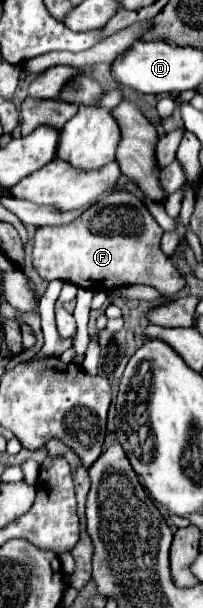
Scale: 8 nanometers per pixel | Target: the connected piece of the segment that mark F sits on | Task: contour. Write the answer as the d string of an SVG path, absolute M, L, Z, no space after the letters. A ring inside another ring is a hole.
M118 192L96 202L72 224L36 228L32 262L44 280L64 280L88 290L148 284L168 296L180 292L186 282L174 262L160 250L162 234L160 224L134 194Z

